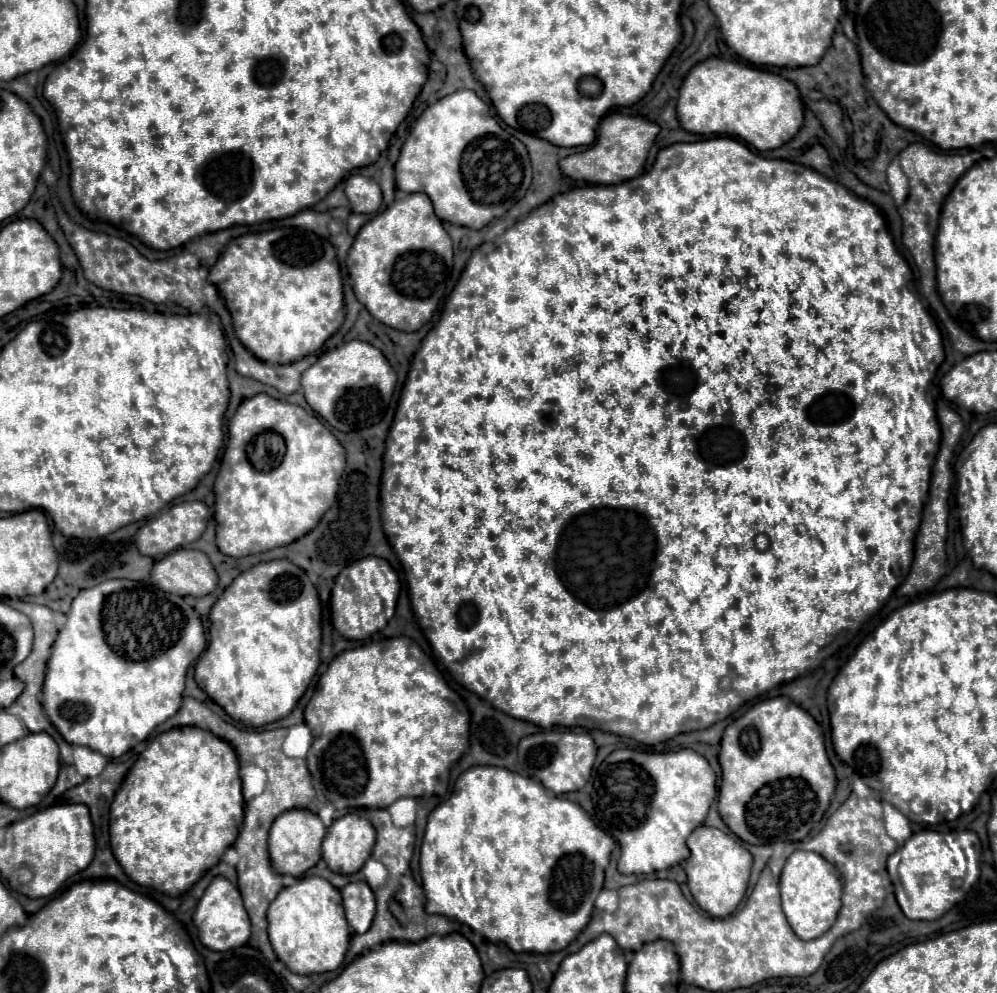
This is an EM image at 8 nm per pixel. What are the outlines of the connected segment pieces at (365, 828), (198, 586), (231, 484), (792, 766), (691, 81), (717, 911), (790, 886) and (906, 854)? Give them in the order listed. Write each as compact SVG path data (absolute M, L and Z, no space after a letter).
M348 813L328 827L322 843L322 859L330 871L352 875L370 857L374 841L376 831L372 823L356 813Z
M176 549L154 563L150 581L154 587L174 595L204 597L216 589L218 577L206 553Z
M266 393L244 399L228 423L228 445L222 455L220 473L214 481L214 519L218 549L230 557L246 557L288 545L304 537L334 505L344 467L344 447L320 423L316 415L304 411L300 405L278 401Z
M788 697L756 703L724 729L718 761L721 781L718 812L742 841L766 845L796 841L808 835L826 813L836 787L836 773L828 761L822 731L814 717Z
M710 57L694 65L678 95L676 115L680 127L700 135L734 135L756 147L768 151L790 141L802 127L804 109L798 103L798 89L788 79L746 67L732 61Z
M706 825L694 829L692 835L686 839L686 845L690 847L690 857L684 861L684 871L688 875L688 887L692 897L708 915L728 917L736 911L746 893L752 867L750 851L724 831Z
M794 851L788 857L780 875L780 893L782 909L792 931L804 941L824 935L836 921L836 915L842 907L840 873L822 855L812 851Z
M924 829L914 833L900 849L900 881L910 899L910 919L938 919L965 899L980 876L981 842L970 830L938 831Z

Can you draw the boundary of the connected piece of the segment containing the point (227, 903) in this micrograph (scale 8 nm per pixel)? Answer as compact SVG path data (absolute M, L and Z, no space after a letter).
M214 877L208 889L204 891L194 913L194 925L198 927L200 943L212 951L230 951L230 949L246 945L246 941L250 939L250 923L248 923L248 913L242 903L242 895L224 877Z

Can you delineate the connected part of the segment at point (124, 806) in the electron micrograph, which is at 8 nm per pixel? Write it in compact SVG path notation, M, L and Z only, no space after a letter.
M174 727L148 743L116 793L110 807L110 845L114 857L132 881L178 897L220 861L224 851L234 843L242 819L244 797L234 749L210 731Z

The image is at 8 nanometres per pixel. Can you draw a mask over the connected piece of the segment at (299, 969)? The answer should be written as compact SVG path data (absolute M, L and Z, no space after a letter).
M302 877L296 885L284 887L270 903L268 913L270 945L278 959L298 975L336 971L346 955L350 927L344 919L340 891L322 877Z

